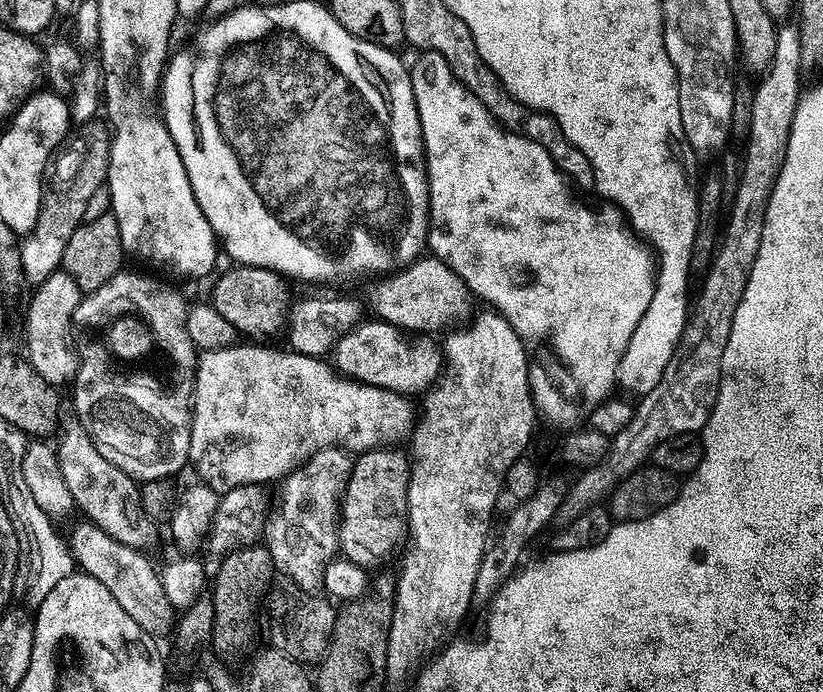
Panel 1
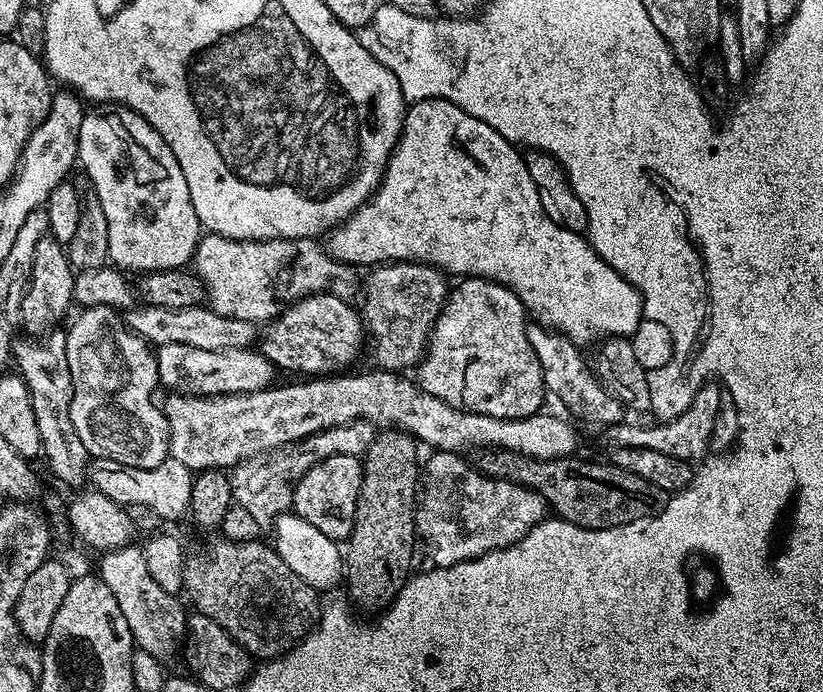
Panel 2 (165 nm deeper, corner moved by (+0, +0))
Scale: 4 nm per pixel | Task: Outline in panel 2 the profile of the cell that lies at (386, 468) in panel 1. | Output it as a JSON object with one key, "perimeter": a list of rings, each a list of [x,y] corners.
{"perimeter":[[[359,456],[326,457],[306,470],[292,489],[292,508],[327,538],[347,541],[354,526],[355,504],[362,486],[363,463]]]}

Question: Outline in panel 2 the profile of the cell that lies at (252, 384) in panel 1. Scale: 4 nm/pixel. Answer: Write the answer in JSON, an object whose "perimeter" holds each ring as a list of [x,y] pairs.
{"perimeter":[[[161,344],[155,349],[160,384],[185,396],[231,396],[260,392],[273,383],[274,366],[251,347],[230,350],[198,350],[198,346]]]}

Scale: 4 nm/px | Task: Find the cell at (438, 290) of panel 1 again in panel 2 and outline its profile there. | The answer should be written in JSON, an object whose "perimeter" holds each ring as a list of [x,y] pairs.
{"perimeter":[[[204,234],[194,244],[194,271],[204,284],[207,307],[226,318],[242,318],[253,322],[275,320],[282,306],[295,304],[297,300],[311,296],[313,292],[329,292],[351,301],[358,292],[357,269],[332,259],[315,239],[306,240],[235,240],[215,234]]]}

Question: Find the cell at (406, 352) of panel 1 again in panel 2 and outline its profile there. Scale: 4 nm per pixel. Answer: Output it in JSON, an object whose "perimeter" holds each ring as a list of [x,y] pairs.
{"perimeter":[[[313,292],[311,296],[297,300],[295,304],[289,304],[281,311],[275,320],[267,321],[265,330],[258,340],[258,350],[277,369],[285,368],[288,372],[300,372],[296,374],[309,374],[311,377],[319,377],[321,374],[336,374],[347,364],[352,364],[360,356],[364,344],[366,348],[366,324],[361,315],[352,309],[349,301],[340,296],[332,296],[329,292]]]}

